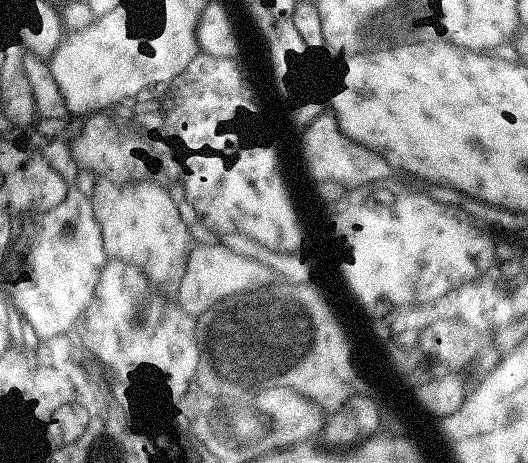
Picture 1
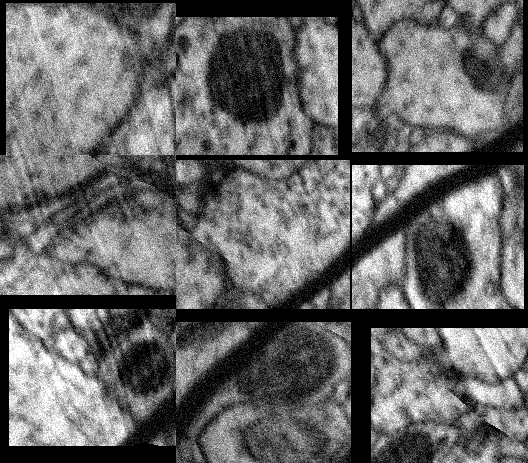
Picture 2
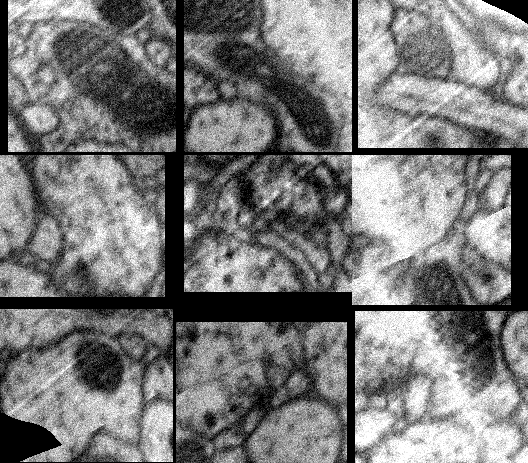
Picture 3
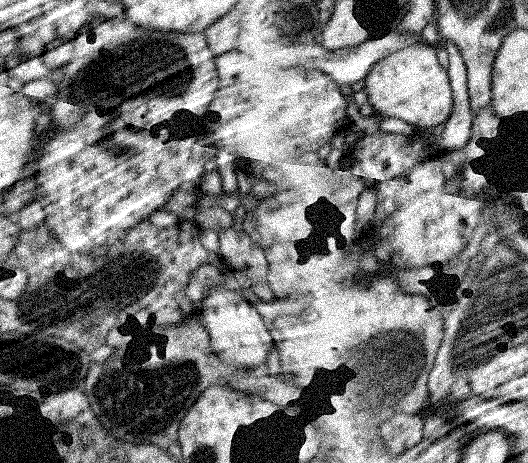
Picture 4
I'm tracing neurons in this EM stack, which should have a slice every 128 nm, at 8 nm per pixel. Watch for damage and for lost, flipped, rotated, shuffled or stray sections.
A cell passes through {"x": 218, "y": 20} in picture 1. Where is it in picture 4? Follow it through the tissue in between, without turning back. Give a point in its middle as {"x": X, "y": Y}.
{"x": 406, "y": 84}

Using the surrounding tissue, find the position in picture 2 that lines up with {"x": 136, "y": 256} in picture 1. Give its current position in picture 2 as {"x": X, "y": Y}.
{"x": 371, "y": 262}

